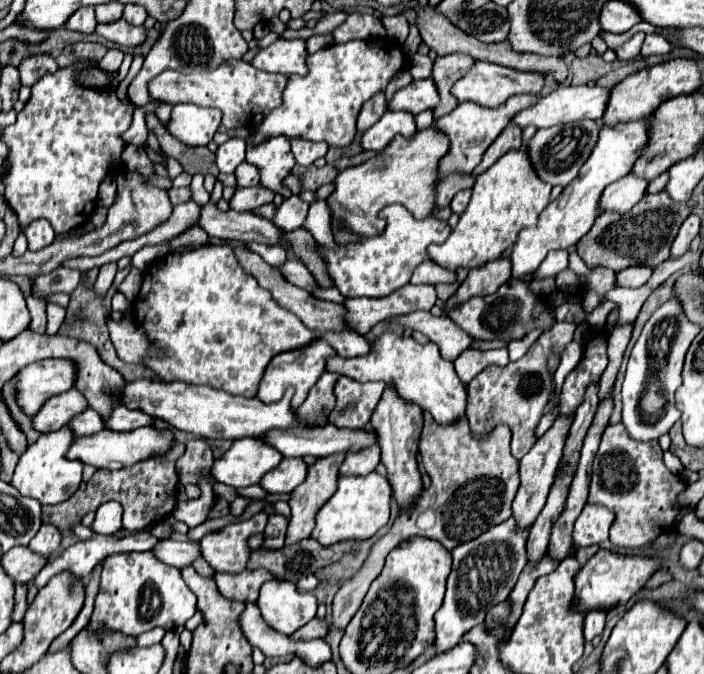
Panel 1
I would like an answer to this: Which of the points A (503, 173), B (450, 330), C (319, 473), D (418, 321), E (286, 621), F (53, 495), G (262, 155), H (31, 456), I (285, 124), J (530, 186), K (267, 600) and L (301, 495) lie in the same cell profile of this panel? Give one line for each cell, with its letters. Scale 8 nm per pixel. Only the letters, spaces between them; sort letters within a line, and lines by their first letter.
A J
B D
C L
E K
F H
G
I

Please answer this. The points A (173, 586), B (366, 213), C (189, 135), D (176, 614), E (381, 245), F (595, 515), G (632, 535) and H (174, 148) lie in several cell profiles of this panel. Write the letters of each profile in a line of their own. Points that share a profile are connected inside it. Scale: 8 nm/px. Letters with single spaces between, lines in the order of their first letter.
A D
B
C
E
F
G
H

